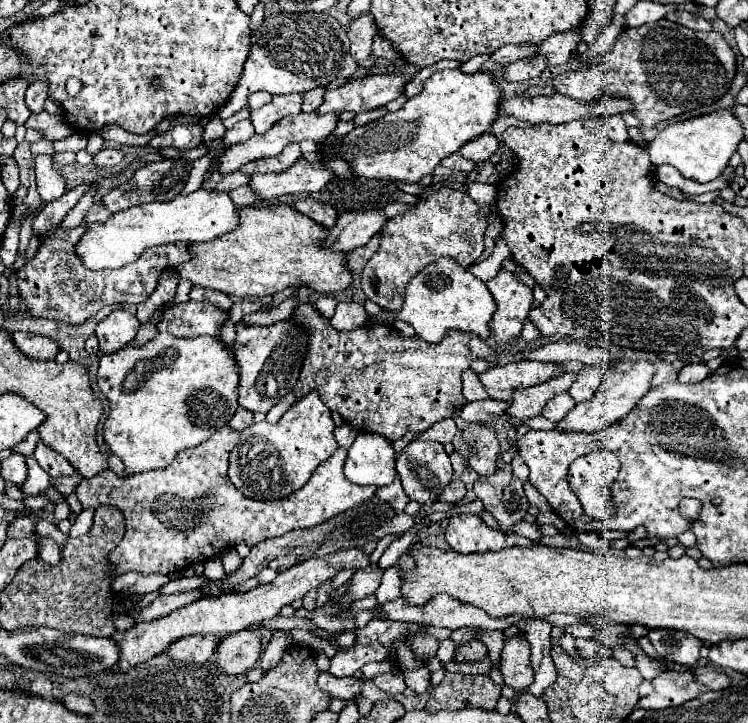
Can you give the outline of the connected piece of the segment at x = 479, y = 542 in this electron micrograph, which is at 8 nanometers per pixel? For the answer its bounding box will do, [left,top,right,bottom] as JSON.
[445,514,531,554]

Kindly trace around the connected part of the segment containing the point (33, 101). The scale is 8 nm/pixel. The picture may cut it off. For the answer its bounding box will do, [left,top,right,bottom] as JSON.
[25,80,49,114]

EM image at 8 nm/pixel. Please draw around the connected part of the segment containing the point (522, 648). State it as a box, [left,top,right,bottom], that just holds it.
[501,634,533,692]

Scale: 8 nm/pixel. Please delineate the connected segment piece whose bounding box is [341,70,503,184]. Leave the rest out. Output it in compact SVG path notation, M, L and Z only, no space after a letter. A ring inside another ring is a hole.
M439 70L425 80L423 92L407 100L397 112L355 128L341 140L341 156L351 164L353 174L365 178L391 178L417 184L421 176L433 174L435 166L473 138L485 134L499 116L503 90L491 72L463 74Z

